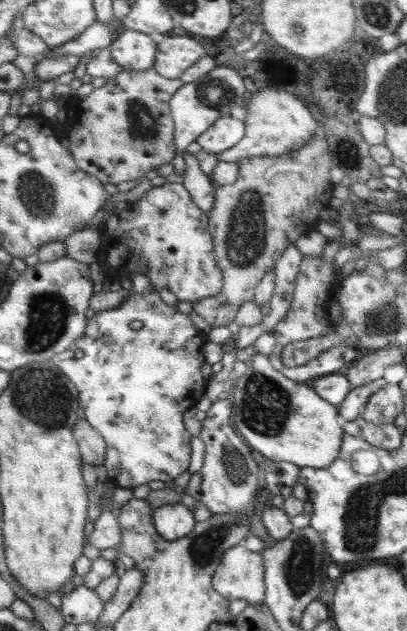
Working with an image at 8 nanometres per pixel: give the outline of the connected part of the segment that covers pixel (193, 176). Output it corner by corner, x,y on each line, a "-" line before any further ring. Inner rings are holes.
184,153
186,162
183,186
188,190
193,202
204,212
209,214
214,207
214,192
218,188
214,185
210,175
206,175
199,166
195,156

